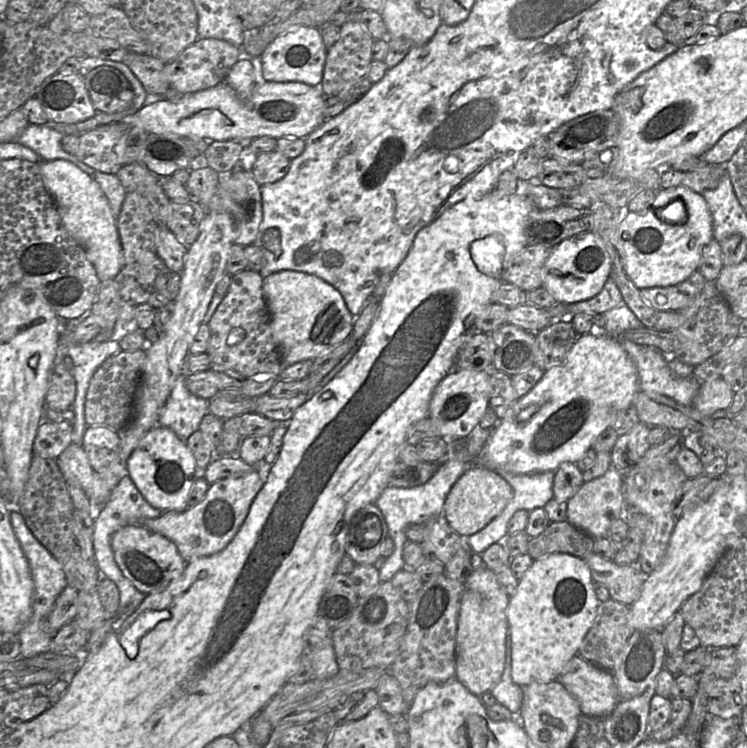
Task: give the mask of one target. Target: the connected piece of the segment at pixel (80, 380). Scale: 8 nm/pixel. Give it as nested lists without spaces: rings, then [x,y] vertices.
[[[60,337],[59,356],[61,356],[62,359],[65,356],[69,356],[72,359],[73,361],[72,375],[76,383],[75,400],[72,405],[72,410],[75,414],[73,422],[72,443],[82,446],[84,431],[87,427],[84,416],[85,398],[93,374],[107,358],[119,353],[120,351],[122,351],[122,349],[120,348],[119,341],[117,340],[112,339],[106,341],[91,340],[86,343],[61,345]]]

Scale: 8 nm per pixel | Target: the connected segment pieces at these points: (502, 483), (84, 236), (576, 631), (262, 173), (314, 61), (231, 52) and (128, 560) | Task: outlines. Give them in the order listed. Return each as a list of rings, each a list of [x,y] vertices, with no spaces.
[[[472,465],[455,482],[445,500],[443,515],[460,536],[470,536],[498,516],[513,497],[513,489],[501,475],[482,465]]]
[[[63,160],[39,162],[44,185],[59,212],[62,225],[84,249],[100,281],[114,279],[123,267],[123,253],[117,220],[97,181],[73,163]]]
[[[566,553],[534,560],[518,580],[507,607],[511,677],[517,685],[524,687],[533,682],[557,680],[566,664],[578,654],[600,604],[593,583],[587,564]]]
[[[281,152],[260,153],[254,158],[252,175],[260,186],[282,179],[289,171],[291,159]]]
[[[293,26],[284,35],[276,37],[261,55],[263,77],[267,82],[302,82],[320,86],[328,49],[325,47],[320,29]]]
[[[198,39],[188,46],[173,61],[166,63],[164,74],[170,87],[174,87],[183,94],[208,90],[225,83],[226,76],[239,60],[241,48],[220,39]]]
[[[129,525],[117,530],[112,536],[111,546],[122,573],[144,594],[164,590],[181,577],[187,565],[174,542],[141,525]]]

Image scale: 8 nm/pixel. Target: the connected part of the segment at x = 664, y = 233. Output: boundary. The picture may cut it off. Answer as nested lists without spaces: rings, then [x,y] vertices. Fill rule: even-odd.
[[[684,186],[663,188],[657,192],[653,203],[648,208],[640,212],[629,211],[618,225],[618,238],[624,250],[625,273],[638,289],[674,286],[698,271],[703,249],[714,239],[712,215],[702,194]],[[677,199],[685,203],[687,210],[686,221],[674,224],[661,219],[658,210]]]

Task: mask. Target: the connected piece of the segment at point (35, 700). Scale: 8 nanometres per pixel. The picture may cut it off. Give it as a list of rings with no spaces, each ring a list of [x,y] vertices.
[[[34,684],[10,692],[3,707],[3,726],[8,731],[14,730],[46,711],[50,706],[49,686]]]

